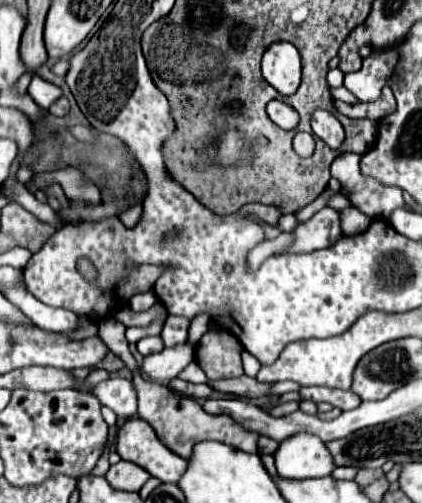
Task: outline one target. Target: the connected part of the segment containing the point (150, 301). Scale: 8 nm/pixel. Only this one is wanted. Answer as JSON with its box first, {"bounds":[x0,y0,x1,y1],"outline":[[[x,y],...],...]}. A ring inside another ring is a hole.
{"bounds":[130,293,156,311],"outline":[[[140,293],[140,295],[134,295],[132,299],[130,299],[130,305],[132,305],[132,311],[146,311],[146,309],[150,309],[152,305],[156,303],[156,295],[154,293]]]}

